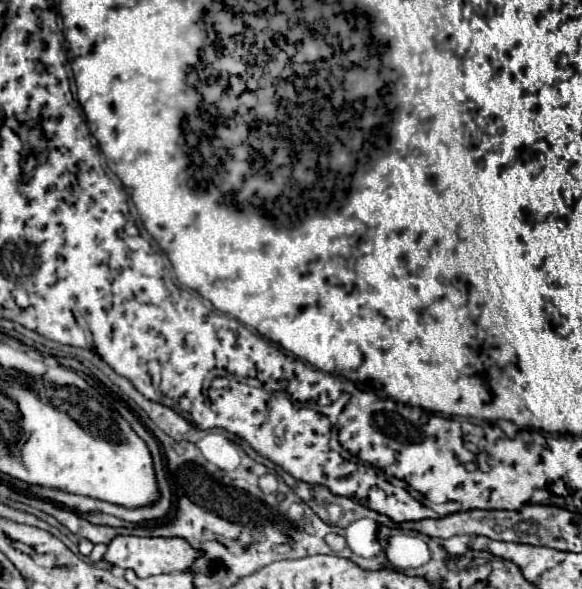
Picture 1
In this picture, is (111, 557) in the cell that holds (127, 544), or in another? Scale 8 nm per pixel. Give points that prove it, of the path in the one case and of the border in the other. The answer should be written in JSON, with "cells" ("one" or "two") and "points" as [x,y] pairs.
{"cells":"one","points":[[118,544]]}

